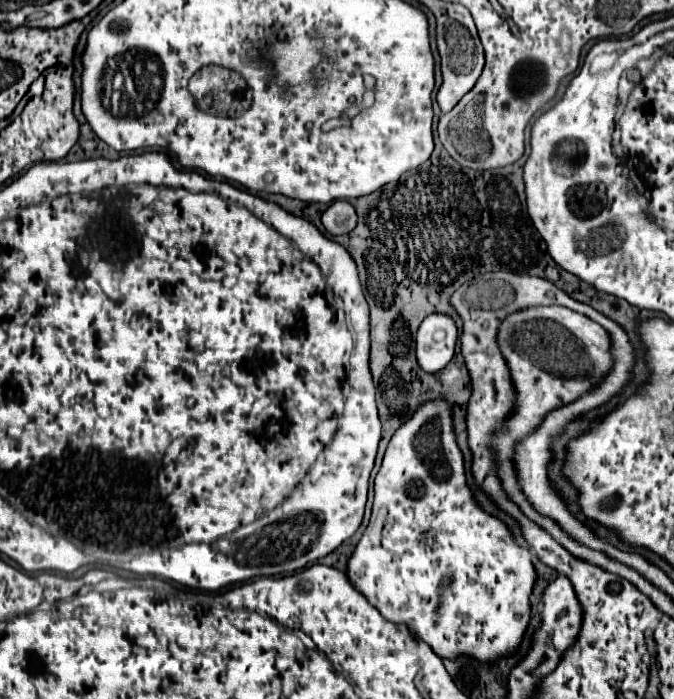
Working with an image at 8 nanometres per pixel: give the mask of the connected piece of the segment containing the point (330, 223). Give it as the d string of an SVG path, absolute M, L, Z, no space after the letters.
M334 201L322 215L322 225L330 235L346 235L356 225L356 211L348 201Z

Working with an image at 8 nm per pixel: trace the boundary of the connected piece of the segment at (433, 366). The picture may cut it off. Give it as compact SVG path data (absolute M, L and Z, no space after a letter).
M430 315L416 333L416 361L422 371L442 371L454 355L458 329L446 315Z

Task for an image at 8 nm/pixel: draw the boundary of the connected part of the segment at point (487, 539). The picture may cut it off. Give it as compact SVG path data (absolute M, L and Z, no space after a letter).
M440 399L430 401L430 403L420 405L420 409L414 413L414 417L394 433L394 437L392 437L392 441L386 449L382 467L376 475L376 497L374 497L370 525L366 527L364 537L360 539L354 555L348 561L348 577L362 593L366 593L366 599L382 613L384 619L396 621L396 623L406 623L414 631L414 635L418 635L424 643L428 643L434 649L436 655L458 657L458 655L466 653L470 657L476 657L482 663L492 663L500 655L510 655L522 641L522 635L524 635L528 621L530 621L530 613L528 613L530 611L530 593L532 593L532 587L534 587L534 581L536 581L536 571L534 571L534 565L530 561L530 553L514 541L508 527L500 519L484 513L474 503L472 493L466 485L464 459L462 459L462 453L460 453L456 439L454 439L450 415L452 415L452 409L446 401L440 401Z

